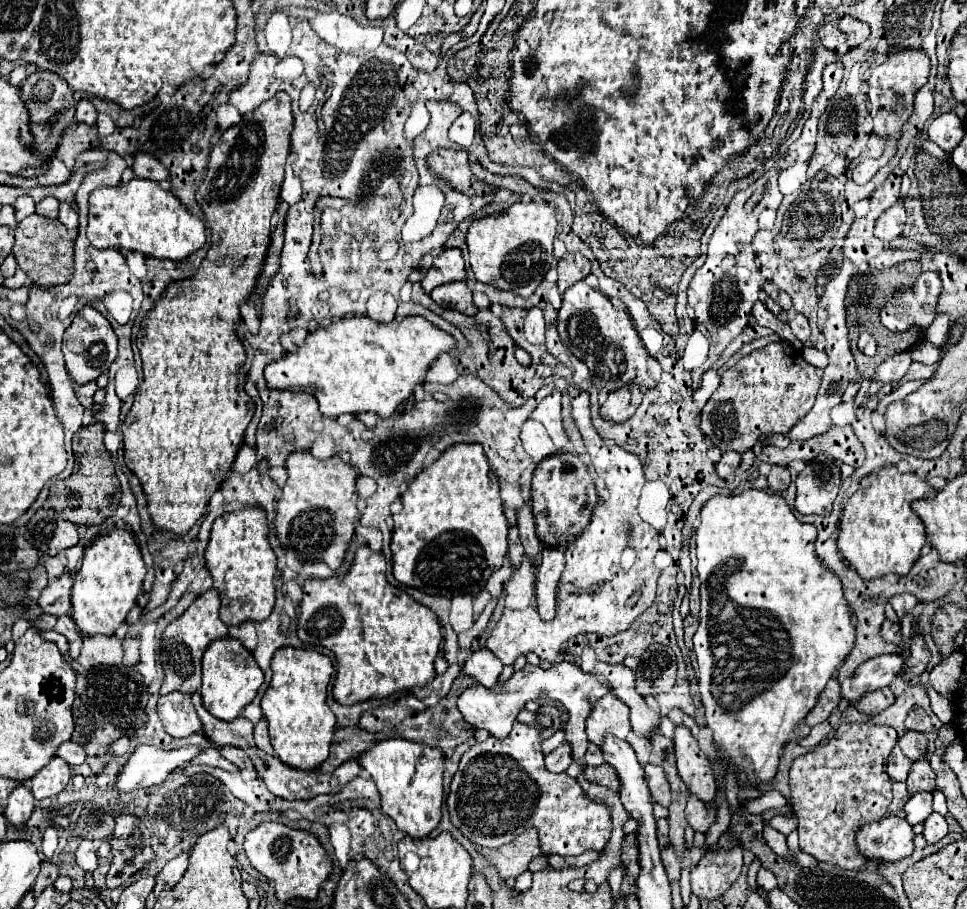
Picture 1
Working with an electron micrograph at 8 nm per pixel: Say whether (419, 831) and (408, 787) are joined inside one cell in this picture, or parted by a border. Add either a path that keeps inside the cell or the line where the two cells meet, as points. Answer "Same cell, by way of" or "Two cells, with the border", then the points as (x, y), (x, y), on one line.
Same cell, by way of (420, 808)

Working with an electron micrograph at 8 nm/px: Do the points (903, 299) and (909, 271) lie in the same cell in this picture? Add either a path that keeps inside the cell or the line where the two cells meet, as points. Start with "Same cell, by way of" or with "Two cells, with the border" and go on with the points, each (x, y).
Two cells, with the border (880, 314), (884, 304), (898, 290), (907, 289), (909, 285), (916, 282), (922, 273)

